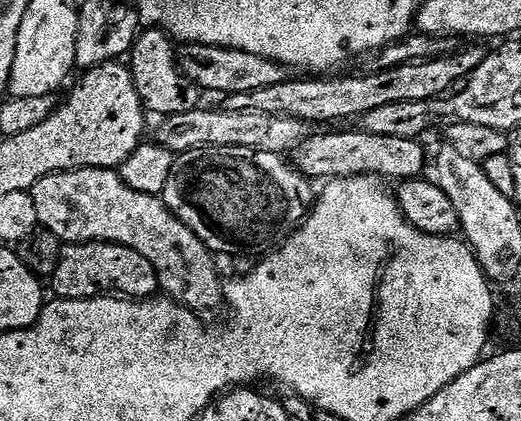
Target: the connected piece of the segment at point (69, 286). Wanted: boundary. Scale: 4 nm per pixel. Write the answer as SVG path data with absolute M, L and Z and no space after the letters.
M74 242L62 245L58 268L54 268L50 285L57 299L61 298L127 298L151 300L160 290L160 275L154 264L134 252L113 242Z

